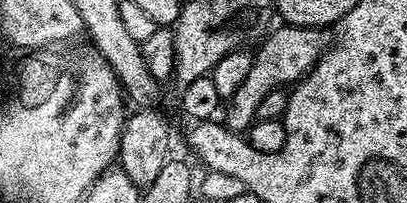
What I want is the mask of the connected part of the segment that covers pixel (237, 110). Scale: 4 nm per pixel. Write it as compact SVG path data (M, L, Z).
M283 24L278 27L272 27L262 37L262 40L264 39L263 45L257 50L254 49L249 74L246 75L245 82L241 82L241 86L237 86L237 90L226 101L227 118L225 118L225 125L233 133L246 133L247 129L255 123L257 106L261 106L265 94L278 92L288 86L298 84L311 71L313 65L323 57L325 40L323 44L324 33L320 29L298 28L292 24Z

